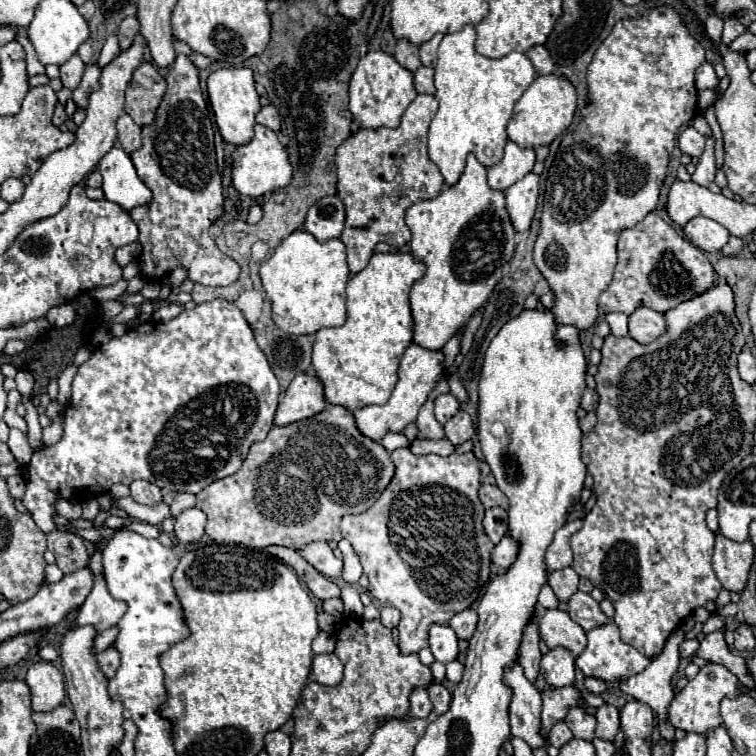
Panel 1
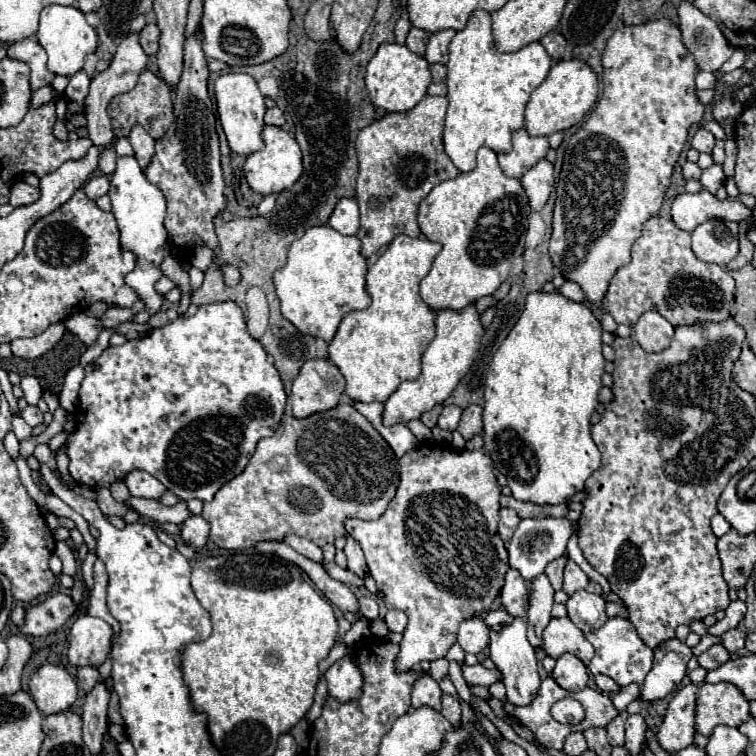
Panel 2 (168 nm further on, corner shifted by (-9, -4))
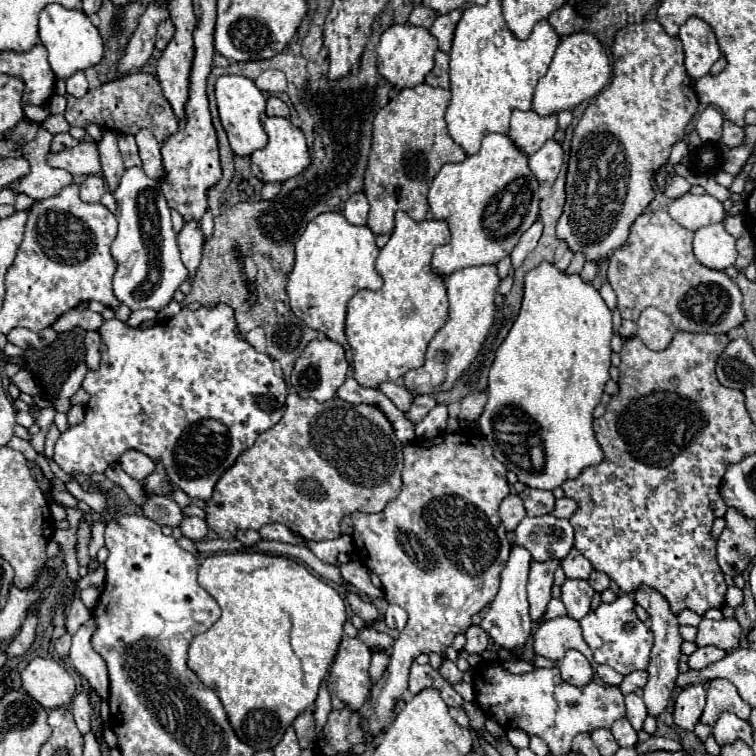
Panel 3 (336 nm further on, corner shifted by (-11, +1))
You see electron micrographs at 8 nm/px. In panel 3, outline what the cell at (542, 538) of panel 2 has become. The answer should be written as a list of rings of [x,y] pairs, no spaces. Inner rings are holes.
[[[552,515],[524,517],[514,531],[514,545],[528,549],[532,561],[562,561],[574,547],[574,529],[568,519]]]

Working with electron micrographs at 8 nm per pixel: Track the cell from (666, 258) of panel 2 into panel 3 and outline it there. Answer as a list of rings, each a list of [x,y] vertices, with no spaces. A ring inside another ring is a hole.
[[[666,211],[642,213],[630,231],[630,243],[608,263],[608,283],[618,295],[622,319],[638,321],[646,307],[664,311],[680,331],[728,333],[742,325],[742,293],[726,271],[704,267],[692,253],[692,231],[676,223]]]

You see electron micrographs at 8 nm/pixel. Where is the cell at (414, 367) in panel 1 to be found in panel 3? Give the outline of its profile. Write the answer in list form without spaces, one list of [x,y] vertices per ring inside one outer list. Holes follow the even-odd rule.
[[[494,265],[466,267],[466,269],[456,271],[450,277],[446,277],[450,319],[430,341],[424,365],[420,369],[408,371],[402,377],[404,387],[412,395],[434,395],[434,393],[442,393],[442,391],[452,389],[456,379],[476,359],[492,323],[494,323],[494,297],[496,297],[498,283],[500,283],[500,279],[496,275]]]

